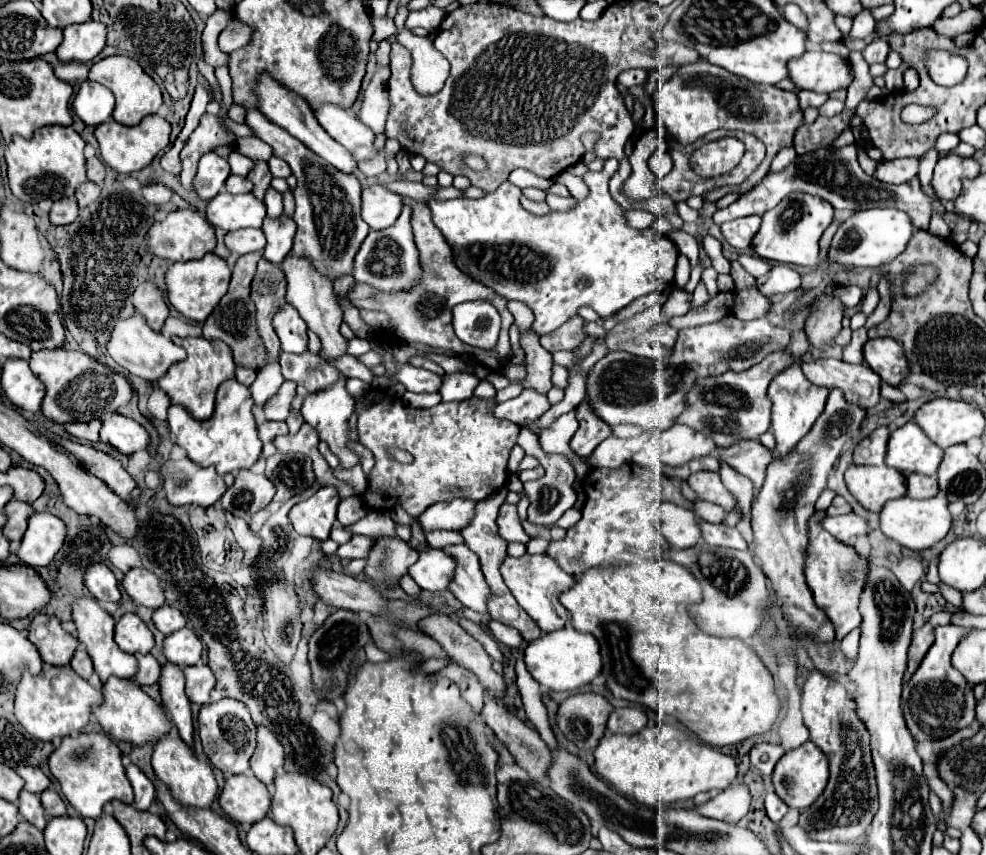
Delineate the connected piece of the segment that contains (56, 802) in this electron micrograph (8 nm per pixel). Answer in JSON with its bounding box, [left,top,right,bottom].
[40,788,66,818]

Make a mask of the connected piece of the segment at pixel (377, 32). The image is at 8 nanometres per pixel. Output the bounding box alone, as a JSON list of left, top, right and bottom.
[372,18,392,42]

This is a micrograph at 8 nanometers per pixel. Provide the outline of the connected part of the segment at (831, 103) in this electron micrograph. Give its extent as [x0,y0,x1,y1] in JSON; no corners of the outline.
[819,98,844,117]

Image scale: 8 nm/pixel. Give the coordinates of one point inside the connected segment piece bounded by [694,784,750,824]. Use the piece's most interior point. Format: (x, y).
(730, 806)

